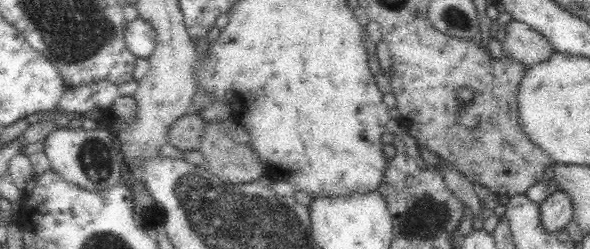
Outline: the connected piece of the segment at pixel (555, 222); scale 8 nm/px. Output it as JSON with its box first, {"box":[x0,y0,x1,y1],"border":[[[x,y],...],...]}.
{"box":[539,188,573,233],"border":[[[561,188],[546,197],[539,209],[541,224],[551,233],[562,230],[573,220],[573,200]]]}

